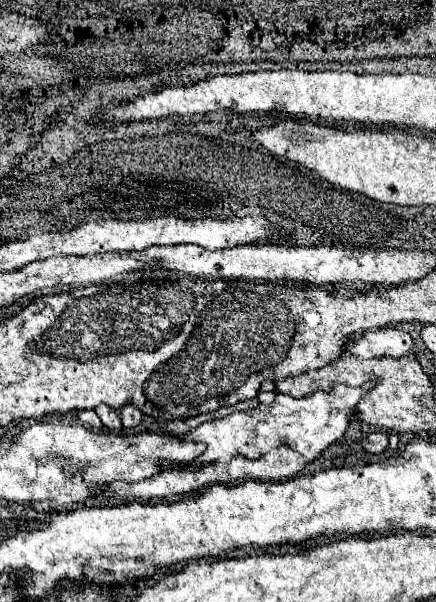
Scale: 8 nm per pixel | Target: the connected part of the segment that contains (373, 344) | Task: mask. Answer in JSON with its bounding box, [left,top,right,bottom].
[348,328,414,358]

